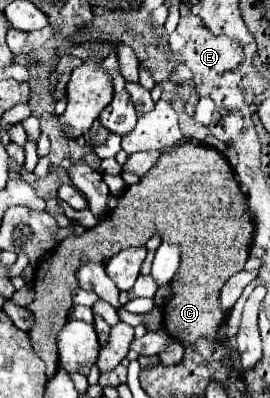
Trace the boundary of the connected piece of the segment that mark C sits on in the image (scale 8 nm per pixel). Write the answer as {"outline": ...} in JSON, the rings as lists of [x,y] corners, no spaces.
{"outline":[[[184,143],[172,153],[162,153],[160,161],[142,177],[140,183],[130,185],[120,197],[116,209],[108,211],[104,219],[98,221],[96,227],[84,231],[82,235],[68,235],[56,251],[50,255],[48,261],[42,261],[36,267],[34,275],[34,301],[26,305],[26,309],[34,315],[36,323],[28,331],[34,343],[34,351],[38,357],[46,363],[46,375],[48,379],[54,377],[58,369],[58,333],[68,323],[68,315],[72,311],[72,293],[80,287],[76,279],[78,267],[86,263],[108,263],[118,251],[128,247],[144,247],[146,241],[154,235],[160,235],[164,243],[176,243],[180,245],[180,271],[176,271],[174,279],[170,281],[172,297],[164,303],[162,315],[164,315],[164,327],[170,337],[176,341],[190,341],[194,343],[200,337],[216,339],[216,333],[226,319],[226,313],[220,307],[220,289],[222,285],[238,271],[244,269],[244,263],[250,253],[252,235],[254,235],[254,221],[248,217],[248,201],[246,195],[240,191],[240,185],[236,181],[234,169],[230,167],[228,159],[222,157],[214,147],[208,145],[194,145]]]}

